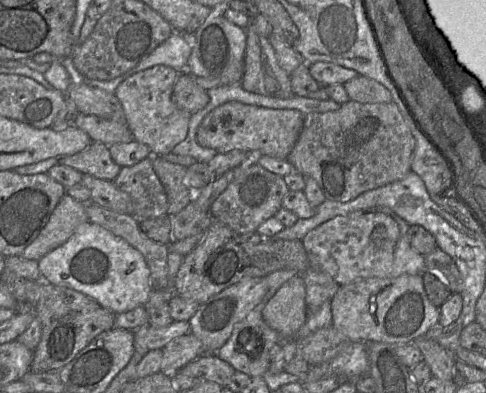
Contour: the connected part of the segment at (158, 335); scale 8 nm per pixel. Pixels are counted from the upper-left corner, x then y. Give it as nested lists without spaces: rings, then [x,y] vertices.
[[[173,321],[163,327],[154,327],[149,324],[133,330],[134,349],[143,353],[150,350],[162,349],[171,340],[190,332],[188,321]]]

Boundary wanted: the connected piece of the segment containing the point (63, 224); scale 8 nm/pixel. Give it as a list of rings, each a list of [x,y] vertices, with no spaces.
[[[67,193],[62,196],[47,224],[37,238],[21,254],[27,260],[38,261],[44,255],[64,244],[83,223],[89,221],[86,203]]]

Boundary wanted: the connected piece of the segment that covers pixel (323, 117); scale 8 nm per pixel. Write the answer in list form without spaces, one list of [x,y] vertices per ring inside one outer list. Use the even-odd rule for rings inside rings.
[[[349,100],[337,110],[308,113],[287,157],[294,172],[313,178],[325,198],[349,202],[360,194],[402,179],[411,171],[414,138],[396,104]]]

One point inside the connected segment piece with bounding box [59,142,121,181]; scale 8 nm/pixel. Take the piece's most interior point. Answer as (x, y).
(95, 160)

